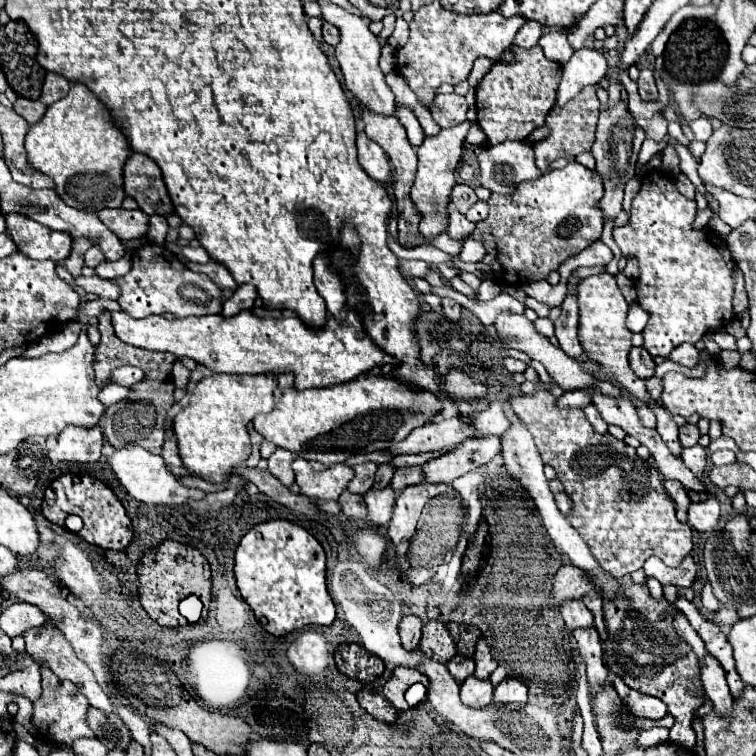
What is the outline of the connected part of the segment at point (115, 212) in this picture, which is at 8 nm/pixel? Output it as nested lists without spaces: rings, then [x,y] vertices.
[[[102,209],[96,213],[98,219],[120,239],[134,239],[146,235],[146,221],[148,215],[140,209],[128,211],[128,209]]]

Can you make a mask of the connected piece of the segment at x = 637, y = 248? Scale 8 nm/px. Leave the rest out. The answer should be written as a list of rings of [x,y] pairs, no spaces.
[[[662,171],[644,175],[642,187],[632,201],[630,221],[624,227],[614,229],[614,241],[618,243],[624,257],[636,257],[640,263],[640,277],[634,287],[638,293],[638,305],[648,311],[650,319],[644,329],[644,347],[654,357],[670,357],[672,349],[680,343],[696,343],[706,331],[722,329],[734,317],[732,293],[734,293],[734,271],[736,263],[728,251],[724,239],[720,239],[709,227],[692,229],[696,215],[696,201],[686,199],[678,193],[674,179]]]

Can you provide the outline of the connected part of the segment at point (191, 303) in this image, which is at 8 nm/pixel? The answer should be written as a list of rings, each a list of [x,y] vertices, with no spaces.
[[[144,243],[134,249],[130,273],[110,281],[120,289],[120,307],[136,319],[164,313],[172,313],[174,317],[182,319],[188,315],[212,315],[220,313],[222,309],[222,291],[210,281],[210,277],[190,271],[174,253],[156,243]]]

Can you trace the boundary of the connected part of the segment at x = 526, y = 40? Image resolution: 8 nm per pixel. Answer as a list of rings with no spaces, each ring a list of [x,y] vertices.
[[[526,21],[520,27],[520,31],[516,33],[514,43],[520,45],[520,47],[524,47],[524,49],[530,49],[530,47],[534,47],[538,43],[542,31],[544,31],[544,25],[540,25],[538,21]]]

